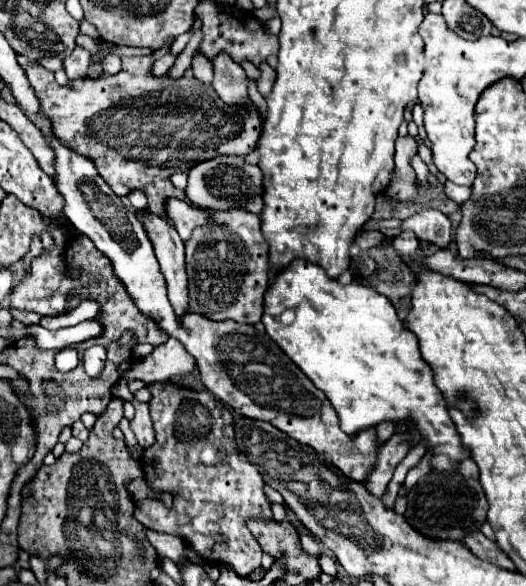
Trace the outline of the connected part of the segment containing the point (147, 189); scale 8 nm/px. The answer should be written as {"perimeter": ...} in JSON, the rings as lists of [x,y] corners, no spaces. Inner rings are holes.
{"perimeter":[[[17,56],[17,60],[19,66],[25,70],[31,88],[35,90],[35,96],[39,98],[39,110],[51,122],[53,136],[73,152],[89,158],[101,178],[111,186],[117,196],[125,196],[131,190],[145,192],[149,200],[147,208],[155,210],[155,214],[161,214],[161,218],[165,218],[165,198],[175,196],[185,200],[183,190],[173,188],[173,184],[169,182],[169,176],[175,172],[175,162],[203,162],[221,154],[245,156],[255,148],[261,136],[261,120],[255,104],[251,106],[249,114],[245,114],[245,110],[233,110],[233,106],[225,106],[211,90],[211,86],[199,82],[197,78],[155,78],[149,74],[149,56],[123,58],[123,68],[119,74],[103,74],[99,80],[81,78],[65,86],[59,86],[53,72],[45,70],[37,62],[25,56]],[[145,82],[151,82],[151,90],[143,86]]]}

